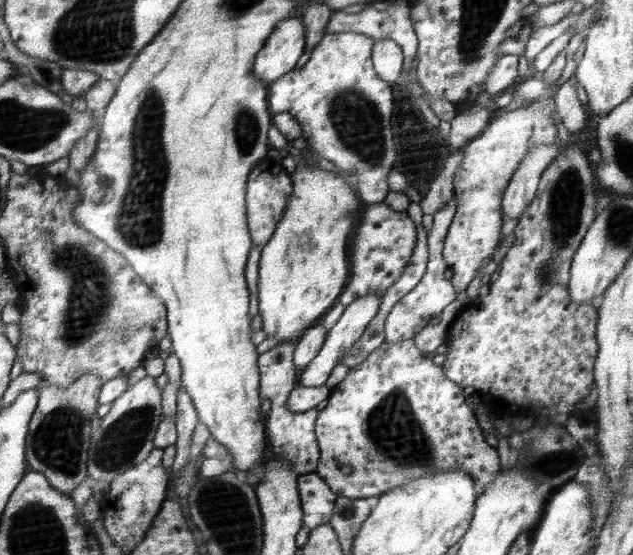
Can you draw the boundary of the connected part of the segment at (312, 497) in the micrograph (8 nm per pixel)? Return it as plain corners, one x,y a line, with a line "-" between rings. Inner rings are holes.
315,472
300,477
298,486
306,526
312,529
329,524
339,495

